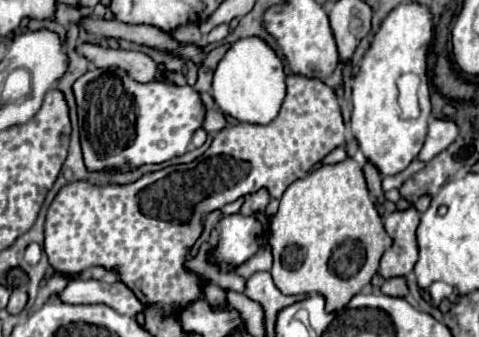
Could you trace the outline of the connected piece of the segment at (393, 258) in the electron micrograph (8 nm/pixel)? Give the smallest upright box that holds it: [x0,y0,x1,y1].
[378,207,420,279]

